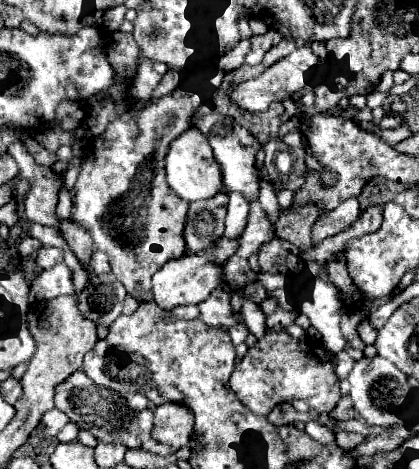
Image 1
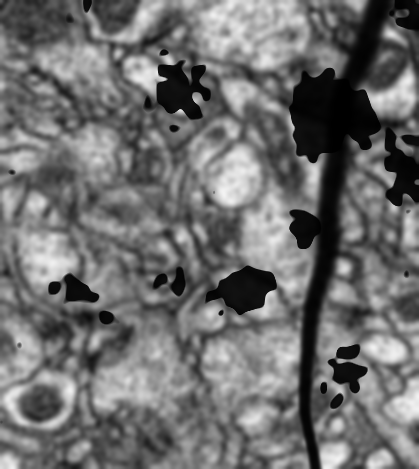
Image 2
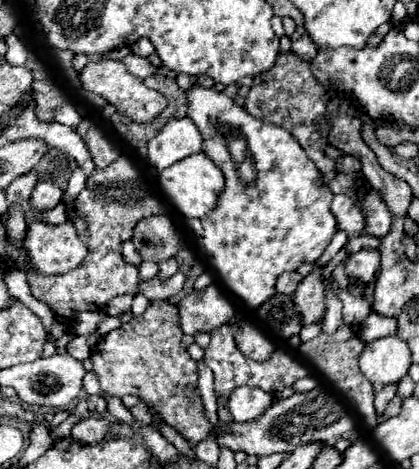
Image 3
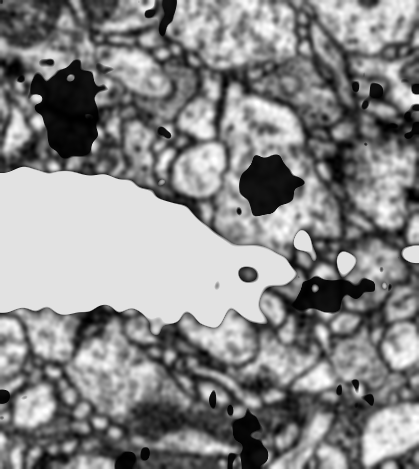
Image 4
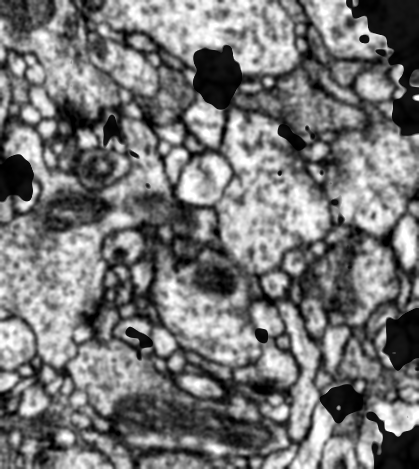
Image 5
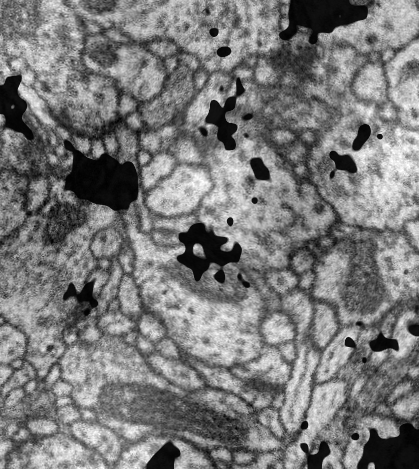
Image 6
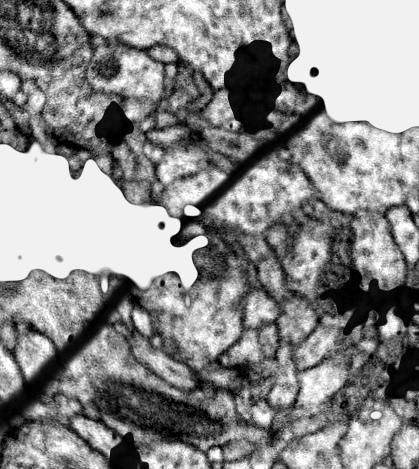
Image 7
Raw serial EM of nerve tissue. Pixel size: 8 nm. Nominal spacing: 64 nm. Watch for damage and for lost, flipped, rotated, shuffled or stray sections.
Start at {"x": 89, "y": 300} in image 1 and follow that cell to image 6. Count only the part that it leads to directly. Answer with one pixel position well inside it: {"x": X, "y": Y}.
{"x": 284, "y": 282}

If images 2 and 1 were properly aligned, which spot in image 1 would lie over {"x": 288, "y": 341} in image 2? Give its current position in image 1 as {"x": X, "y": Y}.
{"x": 146, "y": 333}

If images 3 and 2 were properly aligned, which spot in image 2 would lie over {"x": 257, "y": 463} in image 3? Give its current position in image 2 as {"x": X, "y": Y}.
{"x": 265, "y": 467}

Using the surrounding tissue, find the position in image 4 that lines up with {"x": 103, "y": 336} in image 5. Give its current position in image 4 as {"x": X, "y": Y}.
{"x": 102, "y": 337}

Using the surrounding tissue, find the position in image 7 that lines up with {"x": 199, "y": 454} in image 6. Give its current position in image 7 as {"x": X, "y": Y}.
{"x": 199, "y": 458}

